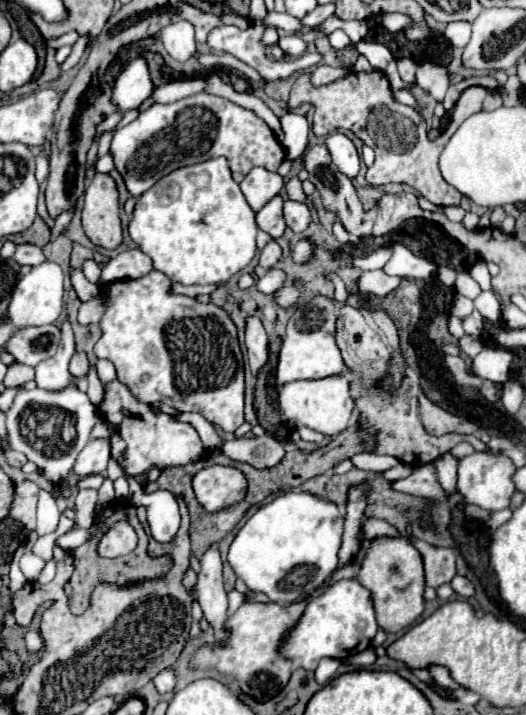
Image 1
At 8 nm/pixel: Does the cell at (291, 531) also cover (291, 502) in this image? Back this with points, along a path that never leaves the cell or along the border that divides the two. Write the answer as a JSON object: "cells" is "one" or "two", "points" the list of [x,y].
{"cells":"one","points":[[293,517]]}

